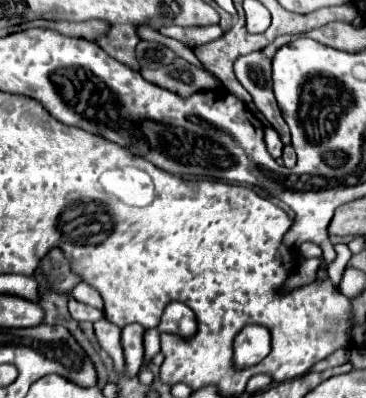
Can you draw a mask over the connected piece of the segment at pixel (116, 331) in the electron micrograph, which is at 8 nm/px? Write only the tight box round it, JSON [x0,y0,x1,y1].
[95,319,125,373]

